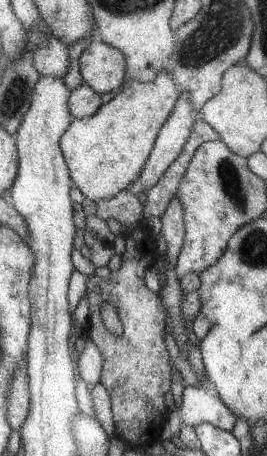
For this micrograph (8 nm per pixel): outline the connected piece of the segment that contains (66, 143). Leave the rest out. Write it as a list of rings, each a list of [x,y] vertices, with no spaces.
[[[165,67],[149,83],[140,84],[124,78],[119,93],[101,104],[91,117],[73,118],[59,139],[59,147],[72,184],[83,197],[96,202],[119,196],[137,179],[178,93],[177,85]]]

